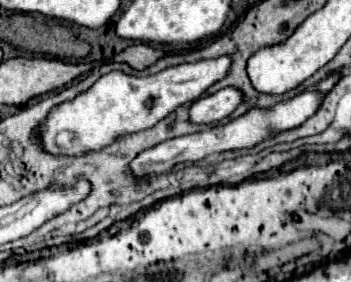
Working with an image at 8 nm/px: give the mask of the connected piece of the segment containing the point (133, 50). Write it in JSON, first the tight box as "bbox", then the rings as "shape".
{"bbox":[121,44,163,70],"shape":[[[133,44],[121,52],[121,62],[127,62],[135,70],[145,70],[155,64],[163,54],[163,50],[155,50],[147,44]]]}

